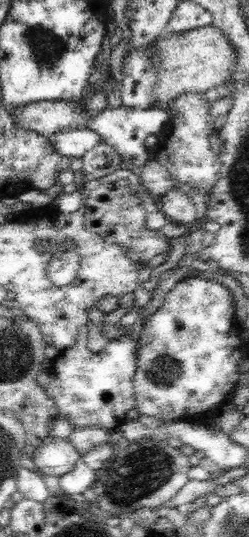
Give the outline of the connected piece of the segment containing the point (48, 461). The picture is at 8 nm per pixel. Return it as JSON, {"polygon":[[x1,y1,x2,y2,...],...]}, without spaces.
{"polygon":[[51,436,41,441,37,448,33,448,30,457,36,465,35,471,56,477,72,471,78,460,82,459,68,440]]}

